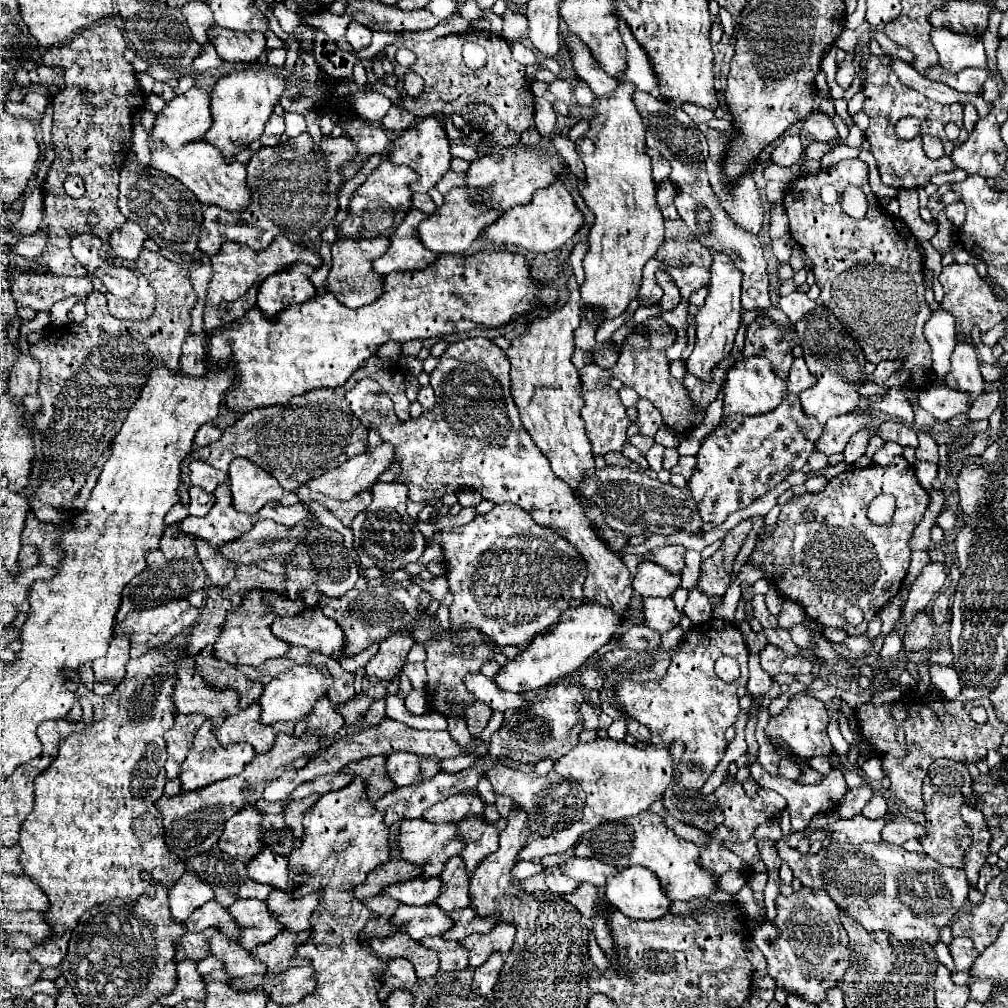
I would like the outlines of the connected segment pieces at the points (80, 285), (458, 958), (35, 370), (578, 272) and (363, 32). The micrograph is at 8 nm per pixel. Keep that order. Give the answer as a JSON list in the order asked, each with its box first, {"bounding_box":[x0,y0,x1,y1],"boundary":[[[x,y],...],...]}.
[{"bounding_box":[7,266,93,312],"boundary":[[[7,266],[11,278],[13,298],[19,306],[29,306],[37,312],[49,310],[55,302],[79,296],[85,298],[93,292],[93,282],[89,278],[71,278],[71,276],[55,276],[47,272],[47,268],[23,270],[17,266]]]},{"bounding_box":[421,936,471,972],"boundary":[[[427,936],[421,940],[421,944],[439,952],[439,958],[441,958],[439,968],[445,972],[465,970],[469,966],[469,954],[471,952],[467,952],[467,948],[463,948],[461,942],[443,940],[441,936]]]},{"bounding_box":[9,356,39,400],"boundary":[[[19,356],[9,378],[9,396],[15,400],[35,396],[37,384],[39,384],[39,364],[31,356]]]},{"bounding_box":[569,238,589,284],"boundary":[[[587,238],[579,240],[579,242],[573,246],[573,252],[571,252],[571,258],[569,258],[569,262],[571,262],[573,270],[575,270],[575,276],[577,276],[577,282],[579,282],[579,284],[583,284],[583,266],[581,266],[581,262],[583,262],[583,256],[585,256],[585,252],[587,252],[585,248],[589,248]]]},{"bounding_box":[345,20,371,50],"boundary":[[[351,20],[345,38],[347,38],[347,42],[349,42],[355,50],[361,50],[361,48],[367,48],[367,46],[371,44],[371,30],[369,30],[367,26],[359,24],[357,20]]]}]

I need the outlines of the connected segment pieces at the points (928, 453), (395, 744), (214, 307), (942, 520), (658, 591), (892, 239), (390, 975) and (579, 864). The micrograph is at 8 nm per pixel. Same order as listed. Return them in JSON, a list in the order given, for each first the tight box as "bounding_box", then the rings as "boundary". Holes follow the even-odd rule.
[{"bounding_box":[915,432,939,464],"boundary":[[[917,432],[919,436],[919,446],[915,450],[915,456],[917,460],[927,460],[927,462],[933,462],[937,464],[939,462],[939,454],[937,454],[937,442],[933,438],[931,432]]]},{"bounding_box":[263,718,465,802],"boundary":[[[385,718],[379,726],[373,726],[369,730],[363,730],[363,732],[357,732],[357,734],[349,734],[349,736],[343,736],[343,738],[335,738],[333,744],[329,748],[325,748],[317,758],[313,758],[311,762],[307,762],[303,768],[299,770],[289,770],[285,772],[281,778],[273,780],[265,792],[263,792],[263,798],[267,802],[277,802],[277,800],[285,800],[299,784],[307,782],[307,780],[313,780],[317,776],[323,776],[323,774],[329,774],[329,772],[337,772],[337,770],[343,770],[349,762],[353,760],[361,760],[365,756],[375,756],[375,754],[391,754],[391,752],[413,752],[417,756],[437,756],[437,758],[455,758],[455,756],[461,756],[465,754],[465,750],[451,738],[449,732],[433,732],[433,730],[415,730],[415,728],[409,728],[401,722],[395,722],[391,718]]]},{"bounding_box":[205,236,321,332],"boundary":[[[279,236],[271,242],[267,250],[255,252],[247,248],[245,244],[235,244],[235,242],[225,242],[215,256],[211,256],[211,268],[213,276],[209,280],[207,288],[207,298],[205,298],[205,332],[213,332],[217,328],[223,328],[229,322],[235,322],[243,318],[245,310],[255,306],[255,296],[259,290],[259,284],[269,276],[279,270],[283,270],[289,264],[295,262],[305,262],[311,264],[313,268],[321,266],[321,256],[315,250],[309,250],[307,246],[297,246],[289,242],[285,236]]]},{"bounding_box":[935,510,957,530],"boundary":[[[943,510],[937,518],[935,518],[935,526],[939,526],[941,530],[951,530],[957,524],[957,514],[953,514],[951,510]]]},{"bounding_box":[633,562,679,596],"boundary":[[[643,562],[633,578],[633,588],[641,596],[673,596],[679,584],[679,574],[667,572],[655,562]]]},{"bounding_box":[783,158,931,388],"boundary":[[[859,158],[843,160],[831,168],[821,168],[819,174],[805,174],[797,180],[787,184],[783,208],[789,216],[789,230],[793,240],[807,252],[807,256],[813,260],[813,274],[815,282],[821,290],[821,296],[817,304],[823,304],[835,318],[841,320],[841,324],[847,328],[847,332],[859,342],[863,348],[865,358],[871,364],[879,364],[881,360],[901,360],[901,368],[909,368],[911,377],[909,384],[913,388],[926,388],[931,373],[931,348],[923,336],[923,324],[927,322],[927,316],[931,314],[931,308],[925,300],[925,284],[923,284],[923,256],[919,250],[917,238],[911,234],[907,224],[891,216],[883,210],[883,206],[877,202],[877,196],[871,192],[869,180],[867,180],[867,164]],[[833,186],[837,190],[837,200],[833,204],[825,204],[821,198],[821,188]],[[847,186],[857,186],[865,192],[869,210],[863,220],[851,218],[841,208],[841,196]]]},{"bounding_box":[377,958,417,1000],"boundary":[[[395,958],[389,964],[389,972],[385,976],[385,984],[377,992],[377,996],[379,996],[379,1000],[385,1000],[395,988],[411,988],[415,982],[417,982],[417,976],[415,976],[413,964],[409,960]]]},{"bounding_box":[561,858,617,888],"boundary":[[[569,858],[561,864],[561,870],[579,882],[591,882],[597,888],[605,888],[609,876],[617,876],[617,868],[603,864],[595,858]]]}]

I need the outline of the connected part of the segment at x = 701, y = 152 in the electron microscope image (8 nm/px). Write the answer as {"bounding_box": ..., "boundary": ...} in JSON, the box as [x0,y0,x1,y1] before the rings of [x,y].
{"bounding_box":[633,92,771,310],"boundary":[[[635,92],[633,102],[643,118],[643,124],[647,128],[647,146],[661,152],[661,156],[671,164],[671,182],[679,188],[679,196],[675,196],[675,206],[687,228],[693,232],[693,236],[705,246],[719,252],[725,252],[731,256],[735,266],[745,274],[743,278],[743,292],[741,292],[741,308],[745,310],[757,310],[757,308],[771,308],[771,296],[769,296],[769,276],[767,276],[767,262],[763,258],[763,248],[759,240],[737,228],[735,222],[729,218],[729,214],[723,210],[723,206],[717,202],[713,188],[707,178],[705,160],[707,160],[707,140],[705,134],[697,128],[697,124],[673,104],[667,104],[665,100],[657,100],[651,94]]]}

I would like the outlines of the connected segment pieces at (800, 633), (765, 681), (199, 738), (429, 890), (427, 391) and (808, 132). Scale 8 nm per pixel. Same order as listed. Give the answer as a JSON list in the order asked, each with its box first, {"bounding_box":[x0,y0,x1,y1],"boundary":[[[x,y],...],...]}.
[{"bounding_box":[789,624,811,648],"boundary":[[[797,624],[797,626],[789,628],[789,632],[791,632],[793,642],[795,642],[799,648],[807,648],[807,646],[809,646],[809,642],[811,642],[811,630],[805,628],[805,624]]]},{"bounding_box":[747,654,771,696],"boundary":[[[749,654],[749,682],[747,682],[747,690],[753,696],[767,696],[767,692],[771,690],[771,676],[767,672],[763,672],[761,664],[759,664],[759,654]]]},{"bounding_box":[181,718,257,790],"boundary":[[[207,718],[203,722],[203,726],[199,728],[199,732],[195,734],[195,742],[193,742],[193,748],[189,752],[189,756],[185,758],[185,762],[181,764],[181,782],[183,782],[183,790],[197,790],[197,788],[203,788],[203,786],[209,786],[217,780],[223,780],[223,778],[229,778],[229,776],[235,776],[235,774],[241,774],[243,768],[247,768],[247,764],[257,756],[255,748],[251,744],[229,744],[229,746],[221,746],[217,736],[215,736],[215,730],[223,724],[223,718]]]},{"bounding_box":[381,876,439,904],"boundary":[[[417,876],[413,880],[405,880],[405,884],[391,884],[381,894],[387,894],[403,904],[431,904],[435,896],[439,896],[439,878]]]},{"bounding_box":[417,386,435,410],"boundary":[[[423,386],[419,390],[419,396],[417,396],[419,404],[423,406],[423,410],[431,410],[435,406],[435,394],[433,394],[433,388],[431,386]]]},{"bounding_box":[801,112,837,140],"boundary":[[[813,112],[801,126],[801,136],[811,136],[815,140],[833,140],[837,138],[835,124],[829,120],[829,116],[821,112]]]}]

